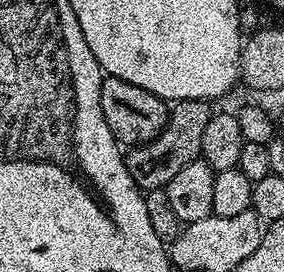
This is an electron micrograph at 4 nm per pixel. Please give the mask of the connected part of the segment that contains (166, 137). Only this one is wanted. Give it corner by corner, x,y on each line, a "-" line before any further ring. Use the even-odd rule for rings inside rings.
173,101
162,133
146,144
131,147
125,153
128,174
132,174
132,182
136,182
136,186
146,192
151,192
157,188
165,189
166,184
172,182
172,178
176,178
179,170
184,170
184,166
188,166
188,162
201,157
200,142
204,139
204,130
208,126
211,115
212,108
207,101

